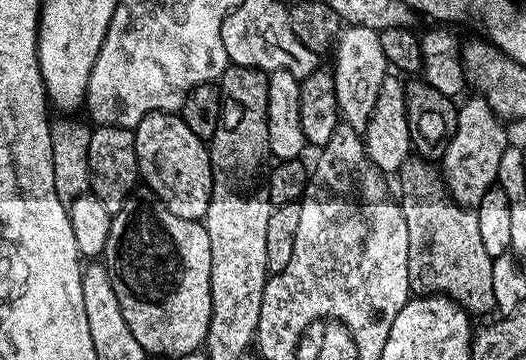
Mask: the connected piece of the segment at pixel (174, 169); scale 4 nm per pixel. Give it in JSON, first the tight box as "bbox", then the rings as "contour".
{"bbox":[133,112,211,220],"contour":[[[152,112],[138,122],[133,133],[135,154],[140,179],[150,193],[161,199],[179,218],[201,220],[211,198],[211,164],[208,145],[197,135],[191,134],[191,126],[172,112]]]}

